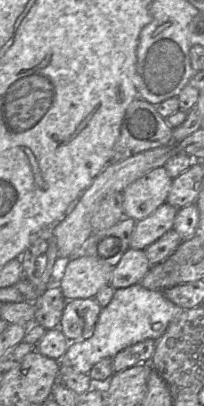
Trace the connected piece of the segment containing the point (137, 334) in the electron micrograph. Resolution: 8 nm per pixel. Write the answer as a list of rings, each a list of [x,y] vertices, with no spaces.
[[[140,283],[115,290],[110,303],[101,309],[95,325],[93,335],[83,341],[70,342],[69,347],[61,358],[61,367],[72,367],[74,371],[89,374],[91,368],[104,358],[114,358],[121,350],[144,341],[158,340],[166,331],[169,323],[184,309],[169,301],[162,291],[153,291],[143,287]]]

